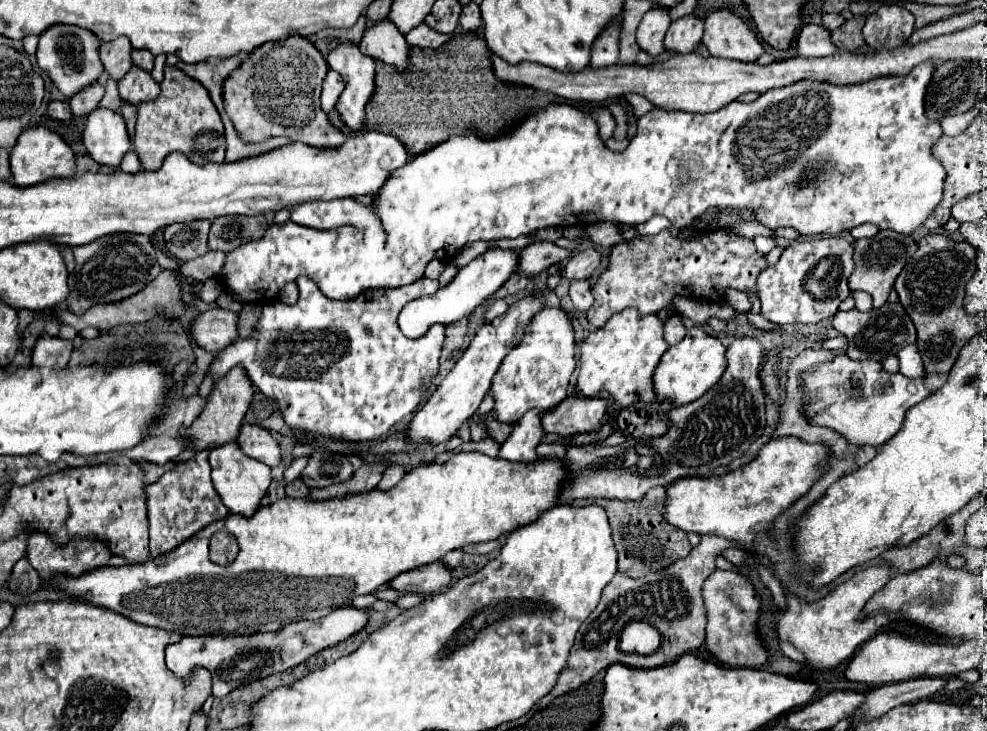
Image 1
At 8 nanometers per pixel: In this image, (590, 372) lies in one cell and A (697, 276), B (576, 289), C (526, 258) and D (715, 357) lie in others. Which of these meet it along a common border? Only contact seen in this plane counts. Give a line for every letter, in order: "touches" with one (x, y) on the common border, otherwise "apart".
A: touches (624, 309)
B: apart
C: apart
D: touches (655, 370)

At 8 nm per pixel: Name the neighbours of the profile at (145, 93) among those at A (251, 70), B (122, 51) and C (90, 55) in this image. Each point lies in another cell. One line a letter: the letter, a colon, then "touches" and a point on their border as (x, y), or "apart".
A: apart
B: touches (125, 73)
C: apart

